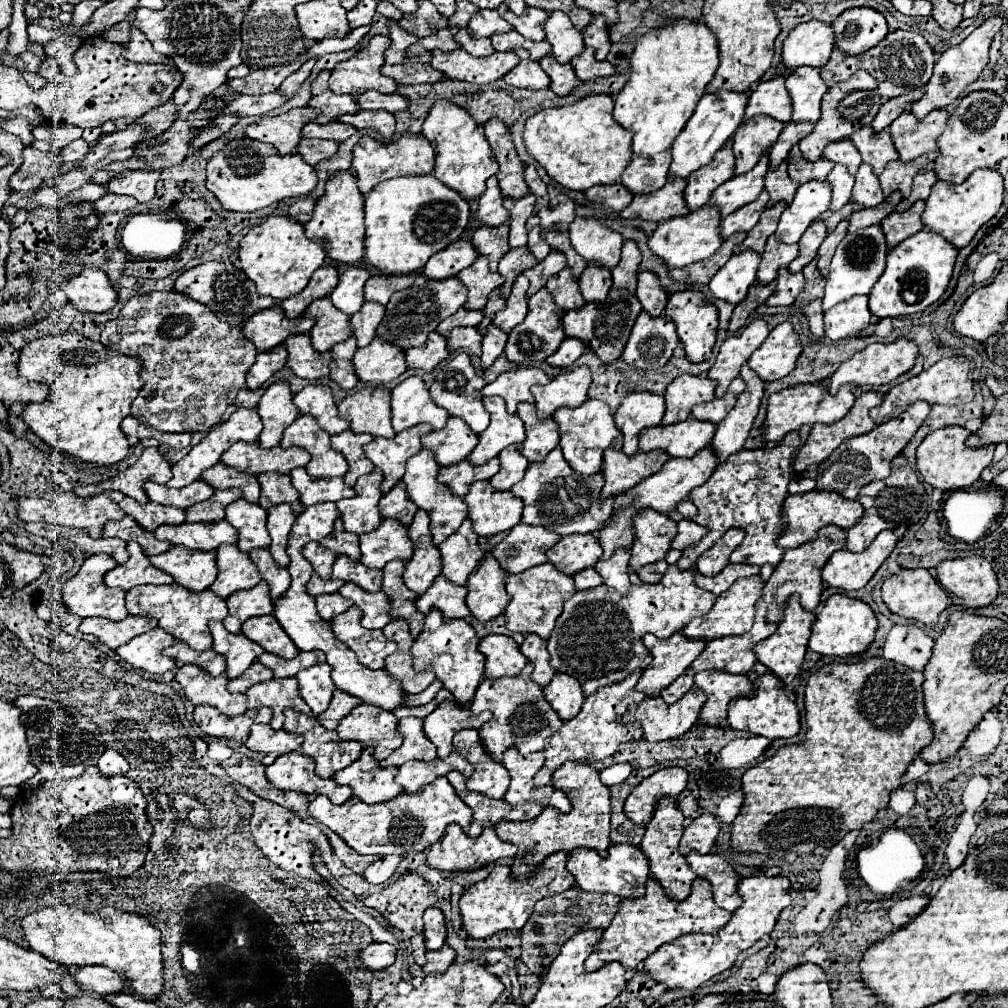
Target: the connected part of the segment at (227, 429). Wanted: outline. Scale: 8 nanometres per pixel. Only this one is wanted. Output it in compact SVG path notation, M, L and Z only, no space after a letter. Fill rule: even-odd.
M244 407L236 409L236 411L230 415L228 421L220 423L220 425L214 427L210 433L206 433L206 437L204 437L198 445L194 445L192 451L190 451L186 457L182 457L180 461L176 461L176 463L172 465L172 479L170 479L166 485L168 485L168 487L174 487L174 489L180 489L180 487L190 485L192 481L200 479L200 473L202 473L204 469L216 465L216 463L220 461L220 455L222 455L232 443L236 443L236 441L240 441L240 439L242 439L242 441L256 441L258 435L260 435L260 431L262 431L262 421L260 421L260 415L258 415L256 409L244 409Z

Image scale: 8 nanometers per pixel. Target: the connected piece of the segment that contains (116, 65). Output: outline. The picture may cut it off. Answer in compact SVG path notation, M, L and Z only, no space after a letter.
M86 37L74 53L76 74L69 77L62 73L60 65L46 57L39 74L48 79L46 87L34 91L34 105L40 107L48 125L70 123L76 127L100 127L104 121L126 117L128 123L142 117L148 109L172 99L172 93L184 81L184 73L176 67L168 69L164 63L132 63L122 55L118 43L110 43L102 37Z

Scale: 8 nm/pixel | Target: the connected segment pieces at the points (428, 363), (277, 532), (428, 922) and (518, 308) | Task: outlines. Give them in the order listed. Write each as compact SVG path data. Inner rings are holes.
M432 331L428 335L426 345L412 347L412 349L406 351L406 361L408 361L408 367L432 371L448 355L450 353L448 353L448 341L446 341L446 337L440 335L438 331Z
M276 505L268 511L268 531L272 537L268 549L280 567L286 567L290 563L290 557L286 553L286 543L294 521L296 521L296 513L292 513L290 505Z
M430 907L424 911L424 937L426 949L438 951L446 941L446 921L440 909Z
M518 275L514 287L512 287L512 295L508 297L508 305L506 309L498 311L494 317L494 325L498 325L504 331L510 331L512 327L516 327L518 323L522 323L528 315L528 297L526 297L526 289L528 289L528 277Z

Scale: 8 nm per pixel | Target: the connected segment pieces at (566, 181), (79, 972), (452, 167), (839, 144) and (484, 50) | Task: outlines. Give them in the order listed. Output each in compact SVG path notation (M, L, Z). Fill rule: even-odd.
M600 93L588 95L566 107L540 111L526 121L526 149L546 173L566 189L586 191L594 185L616 183L632 159L632 131L614 121L612 109L612 97Z
M98 965L78 967L74 971L74 979L84 991L96 991L102 997L128 991L128 983L124 981L124 977L120 977L120 973L108 967L98 967Z
M436 101L424 121L422 135L432 143L436 151L436 177L448 187L462 193L466 199L480 197L486 189L486 179L498 173L498 163L484 137L482 127L470 117L468 111L452 101Z
M850 139L834 141L834 143L826 145L824 157L830 159L830 161L834 161L834 163L842 163L842 165L850 171L850 175L854 175L856 169L860 167L860 163L862 163L860 153L858 153L858 149L852 145Z
M460 29L454 39L460 43L460 47L464 51L468 51L470 55L476 55L476 57L486 57L486 55L492 55L494 53L494 47L490 43L490 39L472 39L468 35L468 29Z

